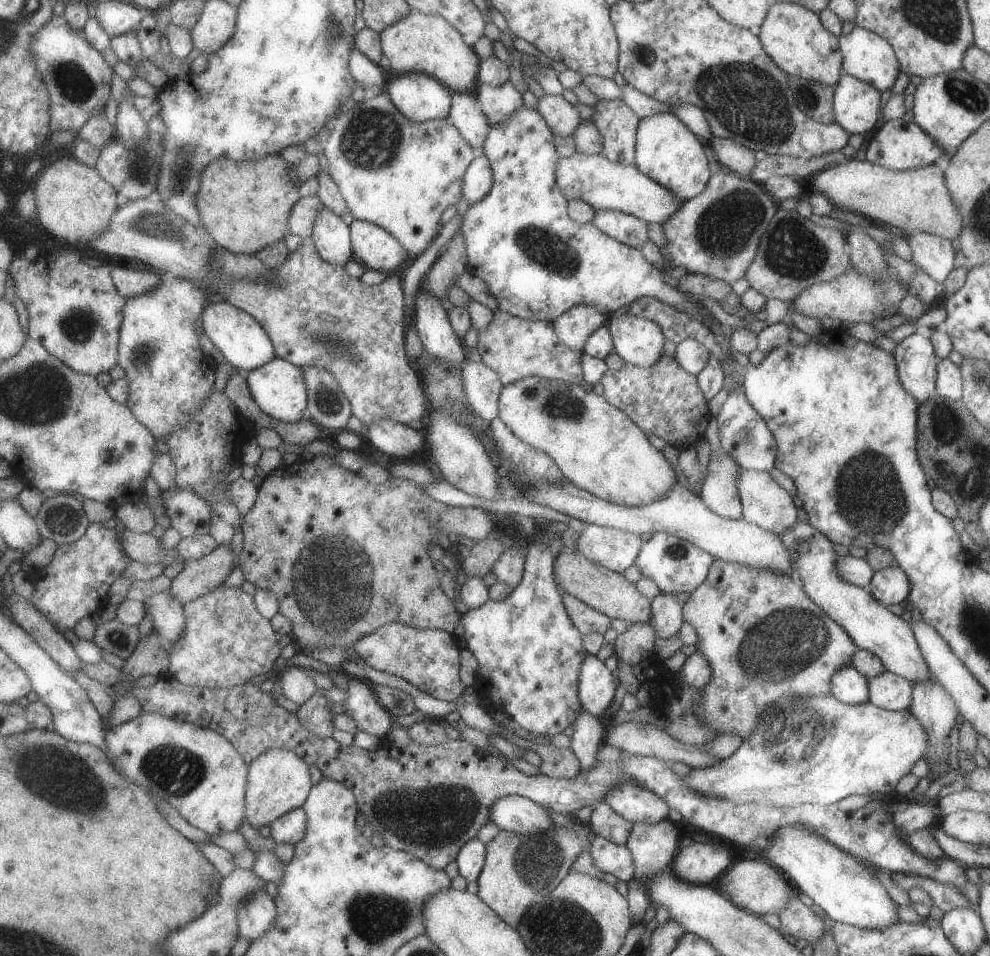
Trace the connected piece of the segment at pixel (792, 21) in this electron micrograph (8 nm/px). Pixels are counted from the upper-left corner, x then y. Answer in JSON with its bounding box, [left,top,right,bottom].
[757,1,842,85]

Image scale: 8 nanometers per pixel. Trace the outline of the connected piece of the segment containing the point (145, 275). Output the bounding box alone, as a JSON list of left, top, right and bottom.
[112,264,162,299]

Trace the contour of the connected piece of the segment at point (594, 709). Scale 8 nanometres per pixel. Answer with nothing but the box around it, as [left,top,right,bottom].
[578,653,618,720]

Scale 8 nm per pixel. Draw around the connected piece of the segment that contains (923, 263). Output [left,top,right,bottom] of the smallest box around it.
[906,231,954,286]

